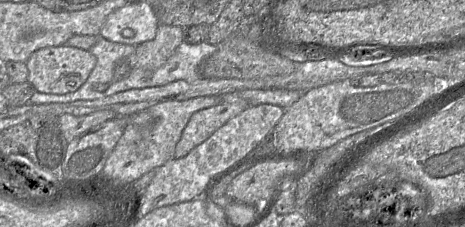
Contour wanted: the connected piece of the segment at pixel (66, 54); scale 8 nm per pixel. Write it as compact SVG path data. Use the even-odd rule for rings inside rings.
M66 45L46 47L35 52L25 63L29 82L37 92L66 94L78 90L89 77L96 64L96 57L88 50Z

